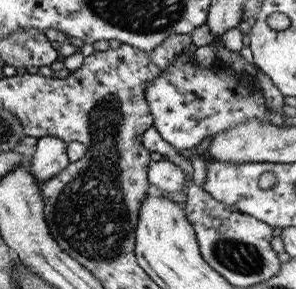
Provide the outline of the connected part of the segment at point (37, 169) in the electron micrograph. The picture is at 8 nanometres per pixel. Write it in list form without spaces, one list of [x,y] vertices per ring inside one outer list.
[[[53,136],[36,139],[35,151],[30,162],[30,174],[38,185],[58,174],[68,163],[66,142]]]

